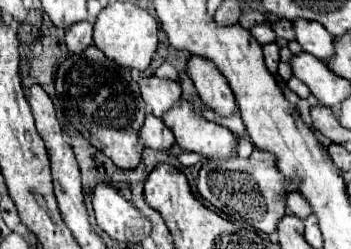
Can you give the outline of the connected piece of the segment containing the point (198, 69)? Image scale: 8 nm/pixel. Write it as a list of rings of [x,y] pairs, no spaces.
[[[200,57],[188,59],[188,75],[196,85],[200,99],[218,115],[232,117],[236,113],[236,99],[228,81],[216,71],[214,63]]]

